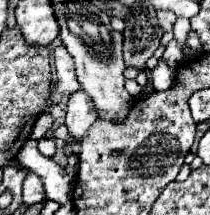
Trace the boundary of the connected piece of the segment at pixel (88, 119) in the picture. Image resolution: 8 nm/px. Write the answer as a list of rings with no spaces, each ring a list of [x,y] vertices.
[[[75,91],[69,97],[69,105],[67,105],[67,129],[71,135],[71,141],[67,141],[63,145],[63,155],[71,157],[73,155],[73,143],[79,143],[81,137],[87,133],[87,129],[95,123],[97,115],[95,115],[95,107],[91,103],[91,97],[85,91]]]

